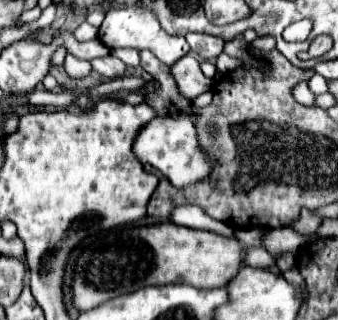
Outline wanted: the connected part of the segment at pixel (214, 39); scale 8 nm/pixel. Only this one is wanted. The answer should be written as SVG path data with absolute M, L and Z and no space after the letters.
M186 34L184 36L186 42L190 44L190 48L204 60L214 60L218 58L218 54L222 52L224 48L224 40L218 38L218 36L206 36L206 34Z

